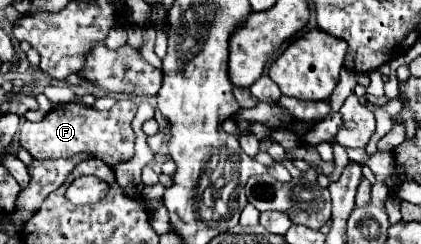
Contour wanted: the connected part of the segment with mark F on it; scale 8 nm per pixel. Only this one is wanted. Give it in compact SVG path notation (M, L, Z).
M120 99L110 111L98 111L94 107L86 107L80 103L66 103L46 113L44 119L38 123L26 121L18 133L20 145L34 159L64 159L74 157L76 153L92 153L106 165L114 167L122 161L132 159L134 155L136 133L132 129L132 119L136 107L130 111L128 105L134 107L130 99Z

